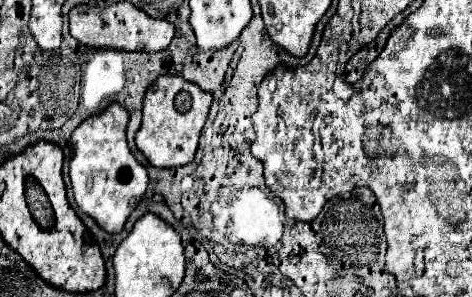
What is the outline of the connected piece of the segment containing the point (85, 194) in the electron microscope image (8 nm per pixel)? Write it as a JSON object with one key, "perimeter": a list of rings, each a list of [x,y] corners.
{"perimeter":[[[112,103],[102,113],[82,121],[72,133],[72,157],[70,157],[70,181],[76,205],[90,215],[106,233],[120,233],[130,213],[140,203],[146,187],[146,169],[136,161],[126,143],[128,111]]]}

